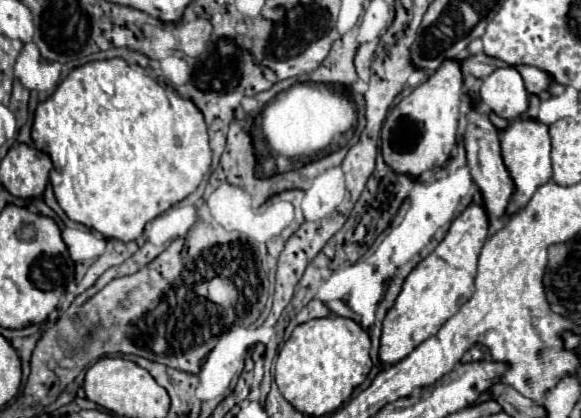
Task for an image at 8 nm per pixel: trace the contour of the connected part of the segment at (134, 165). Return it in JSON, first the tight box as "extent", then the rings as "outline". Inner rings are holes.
{"extent":[32,57,212,243],"outline":[[[118,57],[104,59],[104,61],[90,61],[82,67],[76,67],[74,71],[70,71],[70,75],[58,85],[54,95],[38,105],[36,115],[34,115],[34,125],[32,125],[32,141],[34,141],[36,149],[46,151],[52,157],[54,169],[50,171],[50,183],[54,187],[54,195],[56,195],[60,207],[64,209],[64,213],[72,221],[78,221],[90,229],[96,229],[104,237],[116,237],[124,243],[138,239],[148,221],[152,221],[154,217],[158,217],[160,213],[164,213],[172,205],[180,203],[190,193],[194,193],[194,189],[200,185],[204,173],[210,169],[210,161],[212,161],[206,123],[204,123],[202,113],[196,109],[196,105],[190,99],[180,97],[172,87],[158,85],[140,65],[128,65],[124,59],[118,59]]]}

